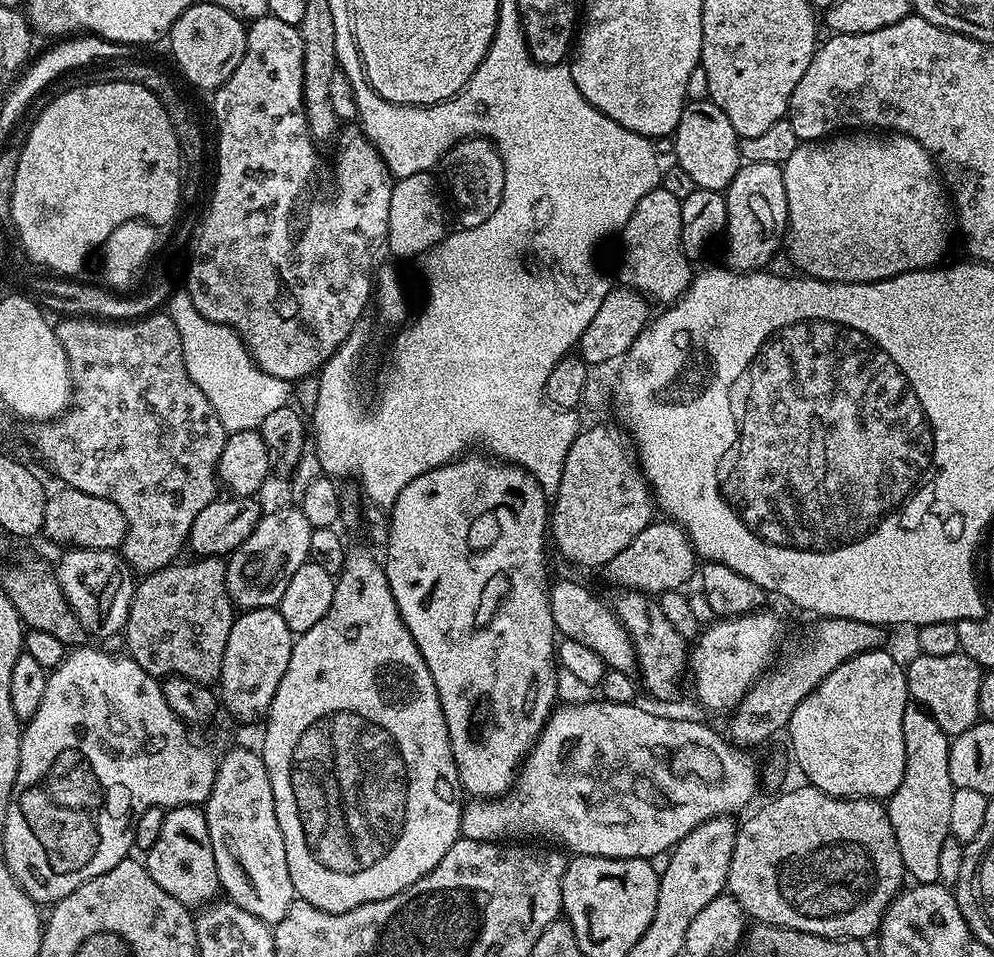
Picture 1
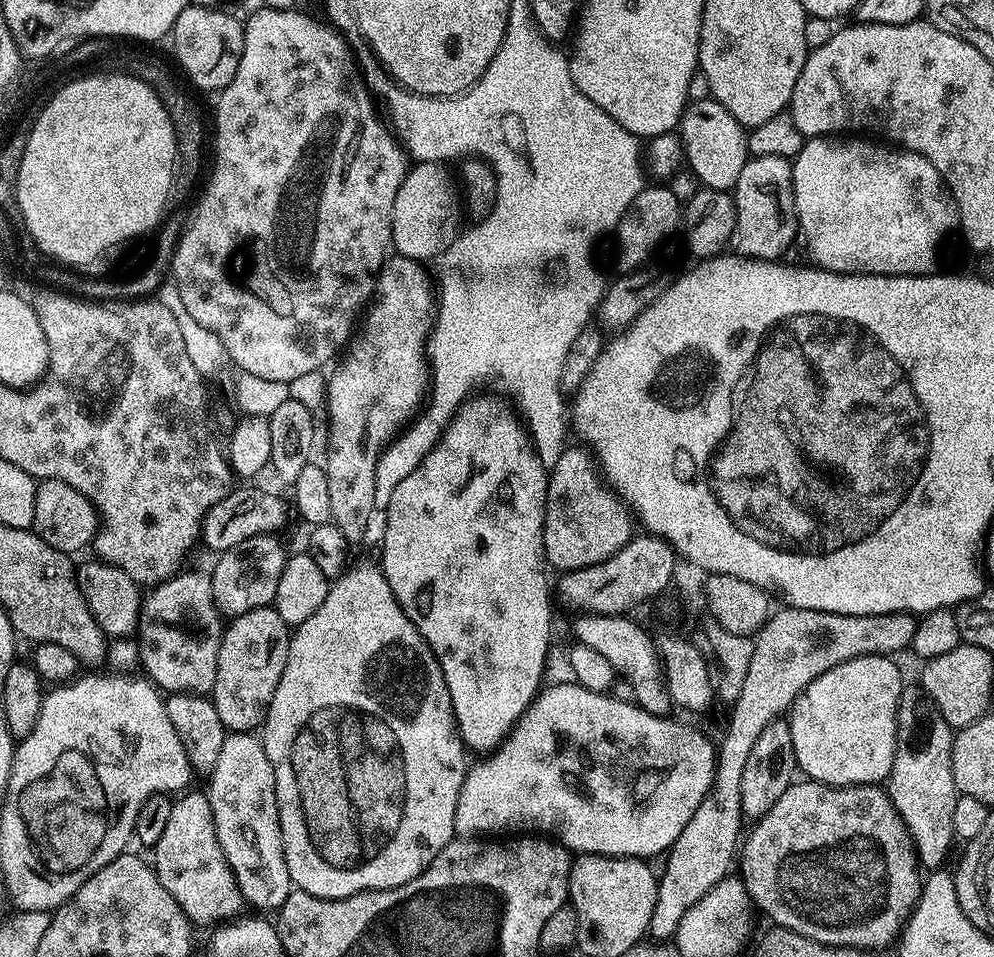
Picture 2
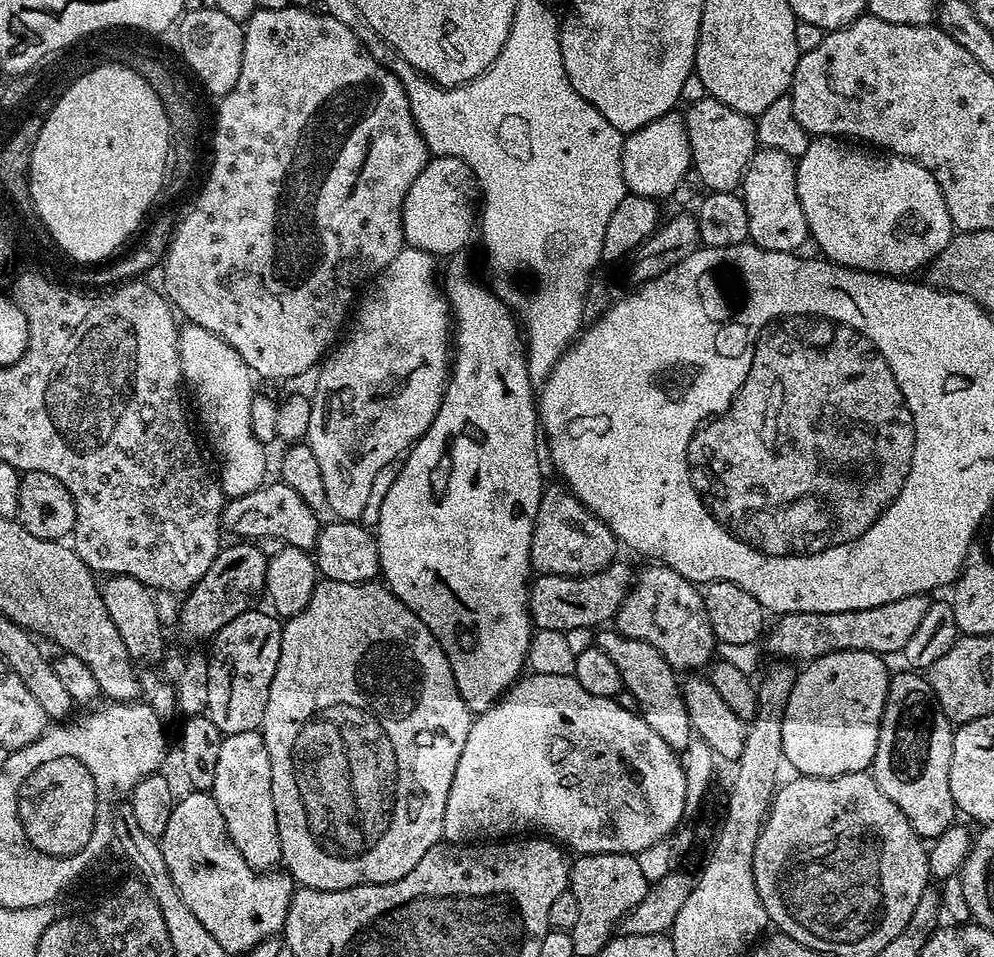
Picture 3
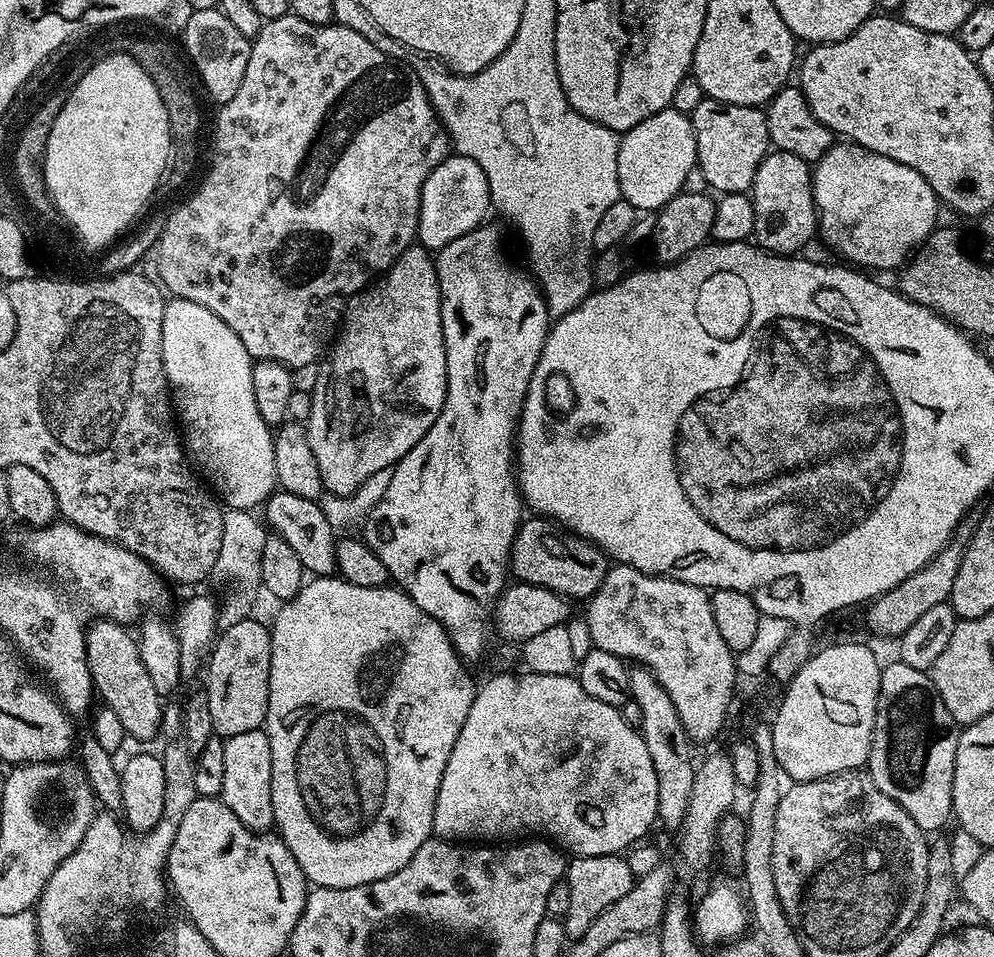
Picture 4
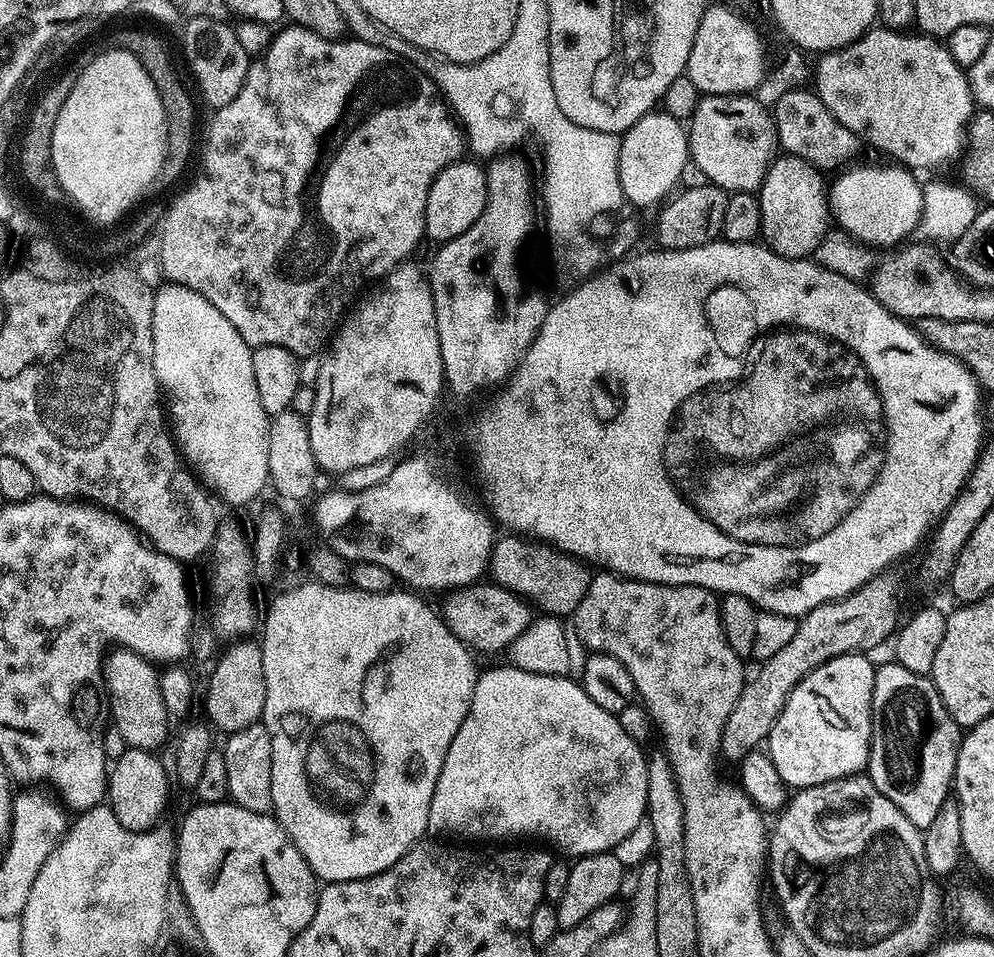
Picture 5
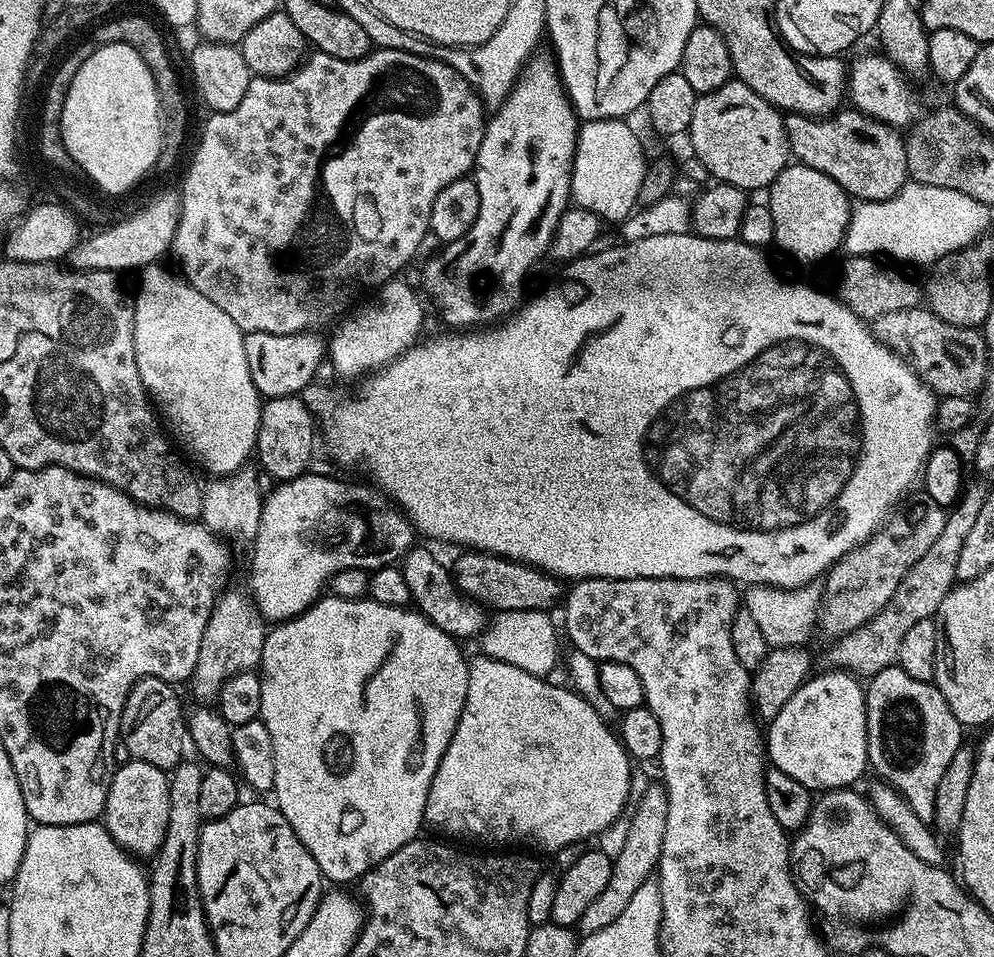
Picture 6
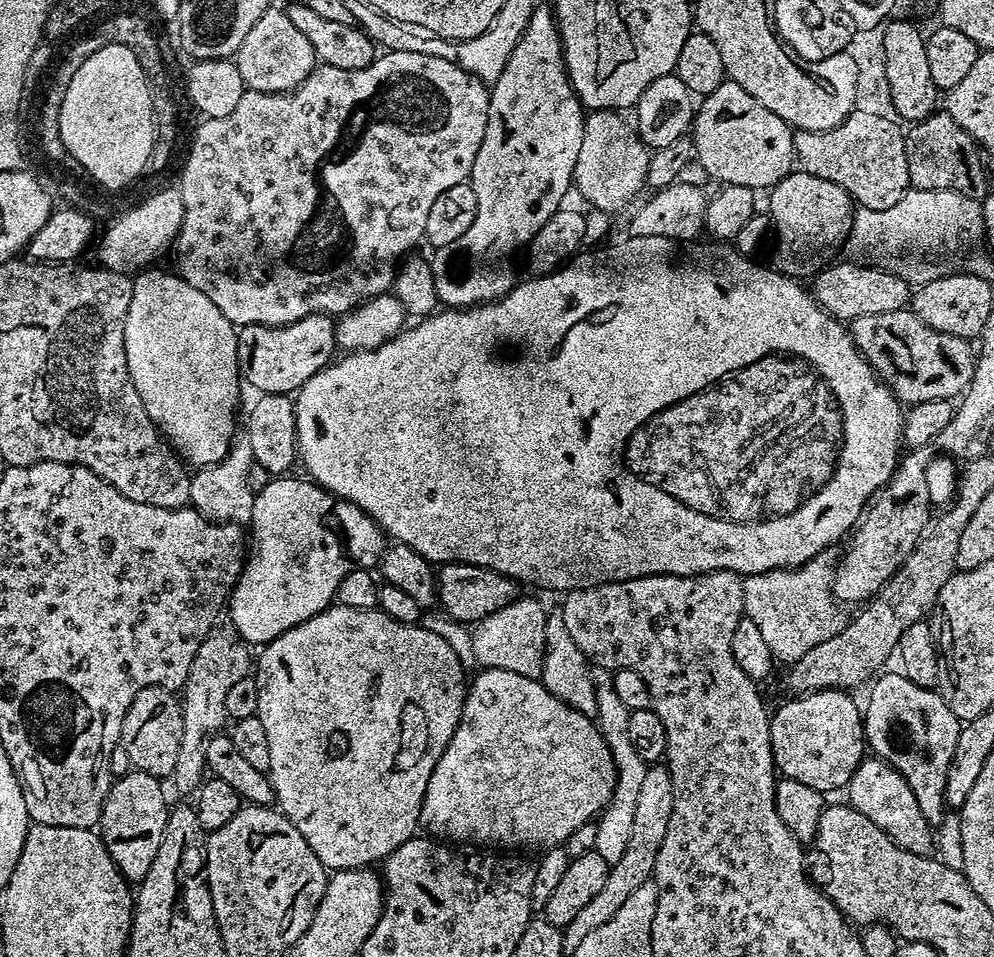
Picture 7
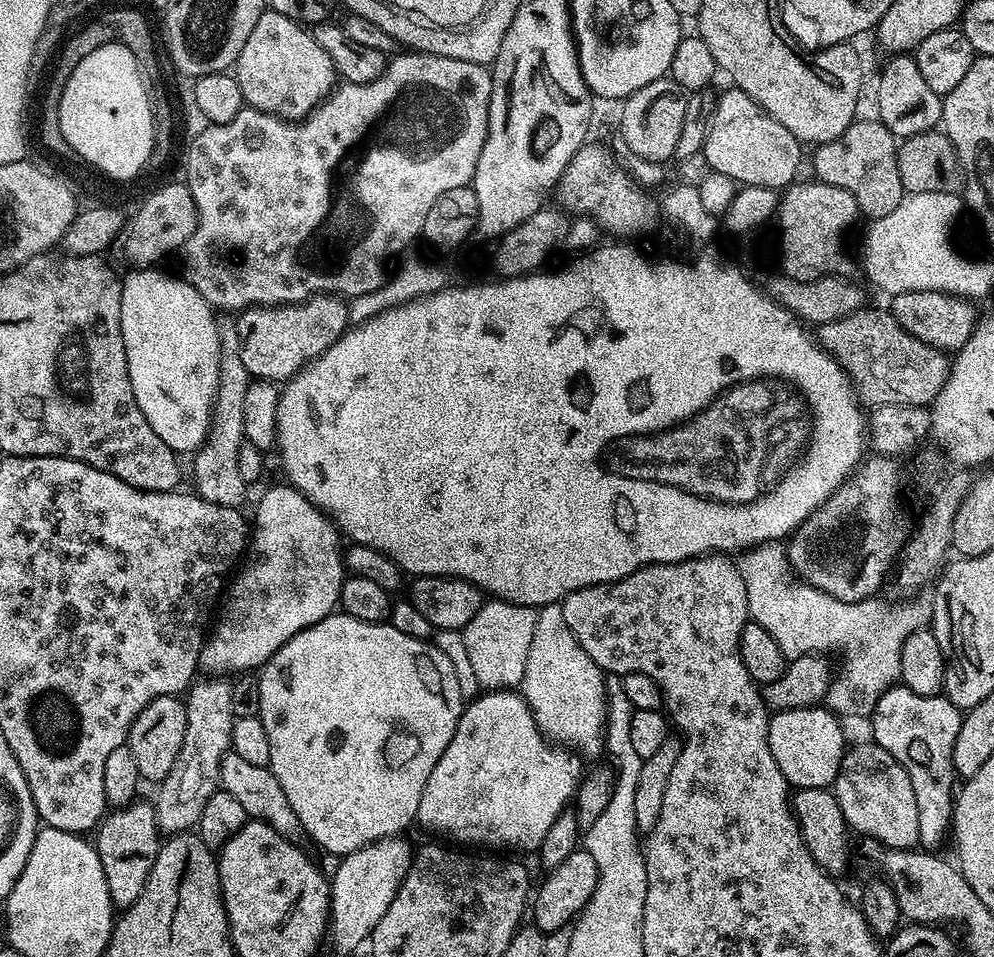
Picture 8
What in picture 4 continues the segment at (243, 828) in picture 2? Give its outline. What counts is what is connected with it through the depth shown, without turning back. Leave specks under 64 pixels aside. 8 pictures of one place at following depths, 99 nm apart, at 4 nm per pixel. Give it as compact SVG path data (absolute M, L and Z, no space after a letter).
M263 728L246 730L246 734L234 734L224 740L223 781L220 796L230 810L254 832L267 833L274 824L272 801L272 759L270 738Z

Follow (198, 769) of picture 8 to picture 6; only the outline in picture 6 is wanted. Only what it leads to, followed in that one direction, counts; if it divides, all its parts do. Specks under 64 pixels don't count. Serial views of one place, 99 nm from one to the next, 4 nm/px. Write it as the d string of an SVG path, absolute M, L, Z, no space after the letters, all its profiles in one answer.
M221 591L206 622L202 646L198 646L198 662L192 671L190 687L200 702L215 701L227 680L234 678L234 674L253 671L260 662L266 635L265 621L256 611L247 591L228 591Z

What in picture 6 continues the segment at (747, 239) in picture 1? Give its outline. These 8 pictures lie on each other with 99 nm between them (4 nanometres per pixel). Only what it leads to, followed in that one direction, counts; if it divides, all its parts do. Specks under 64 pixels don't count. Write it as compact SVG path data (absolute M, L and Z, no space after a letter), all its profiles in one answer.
M792 162L781 170L766 195L774 218L774 244L786 255L796 260L820 260L843 245L853 205L848 193L834 182L834 178L826 178L826 174L810 170L810 166Z

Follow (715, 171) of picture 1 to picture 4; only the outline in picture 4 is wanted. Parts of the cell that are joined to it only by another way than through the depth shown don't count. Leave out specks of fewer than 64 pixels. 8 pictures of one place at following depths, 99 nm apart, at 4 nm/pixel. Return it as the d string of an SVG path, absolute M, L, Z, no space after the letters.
M705 98L700 105L695 108L690 117L693 124L694 138L697 140L696 163L705 175L705 182L709 189L717 188L717 193L743 192L747 193L752 187L756 171L765 156L770 151L770 141L768 139L768 127L764 112L760 108L750 106L734 106L726 102L709 100Z

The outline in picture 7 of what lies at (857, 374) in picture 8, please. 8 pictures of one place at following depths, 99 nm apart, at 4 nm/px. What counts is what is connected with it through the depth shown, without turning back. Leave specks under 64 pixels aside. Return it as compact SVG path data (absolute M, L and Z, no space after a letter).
M911 310L863 316L851 321L850 331L856 349L901 405L951 401L972 383L977 358L973 345L957 336L930 330Z

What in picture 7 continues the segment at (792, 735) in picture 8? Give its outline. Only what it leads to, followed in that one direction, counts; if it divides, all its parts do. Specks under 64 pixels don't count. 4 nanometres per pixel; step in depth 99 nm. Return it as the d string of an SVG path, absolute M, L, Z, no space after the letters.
M831 688L821 692L812 692L809 696L788 698L780 709L771 713L772 722L772 757L776 763L776 771L781 777L803 782L805 786L814 786L814 790L831 794L847 789L856 767L866 756L866 741L862 723L862 708L851 700L844 690Z

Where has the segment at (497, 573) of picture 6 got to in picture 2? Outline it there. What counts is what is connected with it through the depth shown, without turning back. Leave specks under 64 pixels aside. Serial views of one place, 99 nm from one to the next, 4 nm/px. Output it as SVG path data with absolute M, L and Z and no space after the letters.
M572 446L565 447L548 473L548 493L544 507L544 558L551 567L553 564L560 568L561 573L606 562L606 558L622 550L622 546L626 546L634 535L634 530L628 526L629 517L625 509L605 491L589 457L585 456Z

